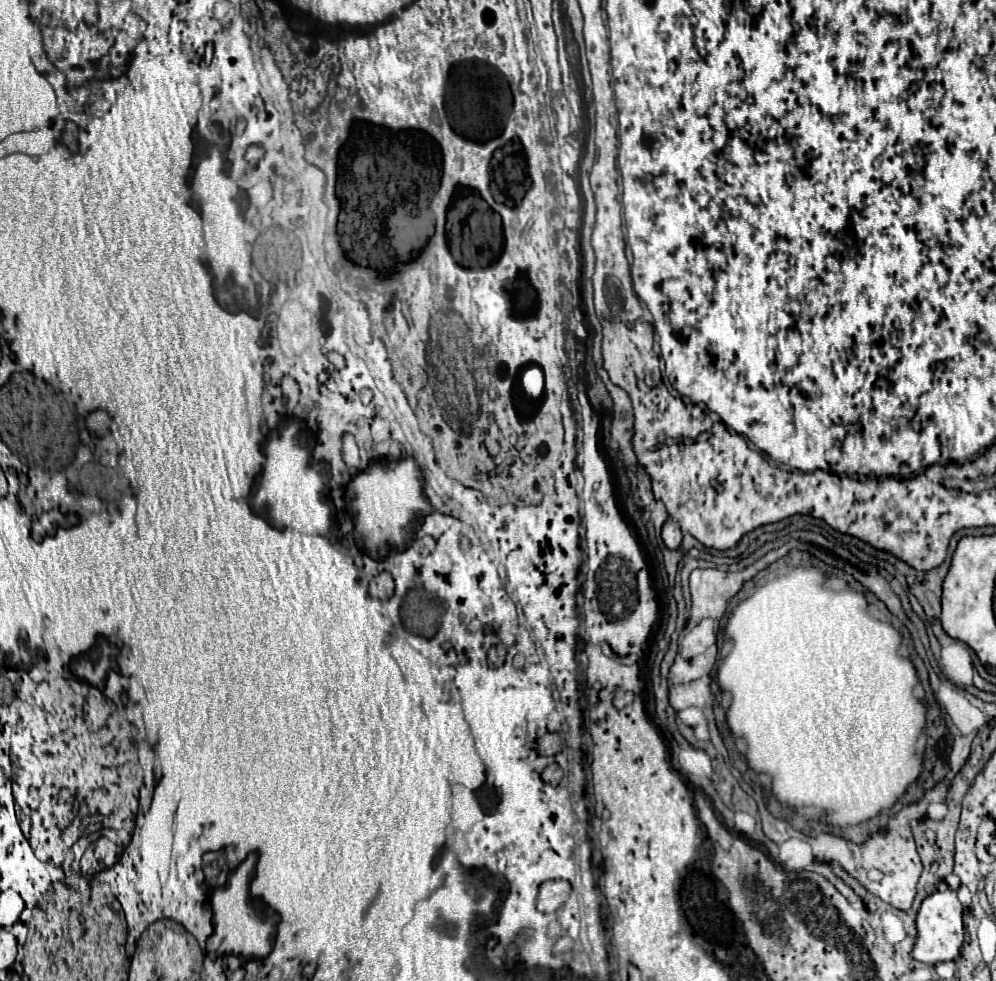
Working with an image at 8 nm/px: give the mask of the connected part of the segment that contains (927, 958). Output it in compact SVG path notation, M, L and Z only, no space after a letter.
M951 888L937 890L927 896L917 914L917 942L913 948L913 958L925 964L937 964L945 960L957 960L963 946L963 904L957 898L957 892Z

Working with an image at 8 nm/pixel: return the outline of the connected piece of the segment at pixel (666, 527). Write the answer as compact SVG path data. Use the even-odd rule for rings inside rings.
M667 520L667 522L663 524L661 538L663 538L663 542L665 542L665 546L667 546L669 550L677 550L677 548L681 546L683 532L681 532L681 528L679 528L677 524L673 524L671 520Z

